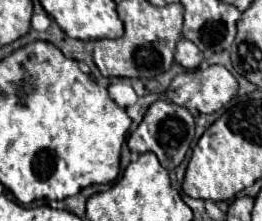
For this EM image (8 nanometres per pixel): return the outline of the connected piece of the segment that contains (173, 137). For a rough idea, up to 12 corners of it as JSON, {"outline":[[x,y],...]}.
{"outline":[[159,99],[129,135],[131,153],[155,153],[173,171],[189,151],[195,121]]}

